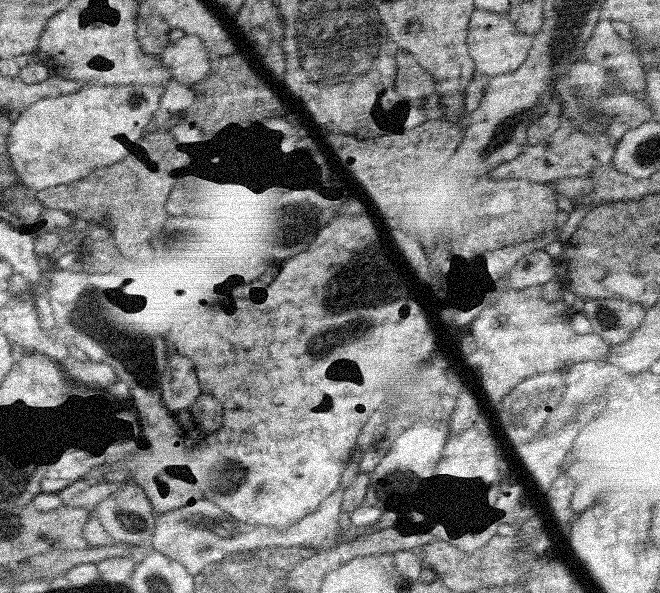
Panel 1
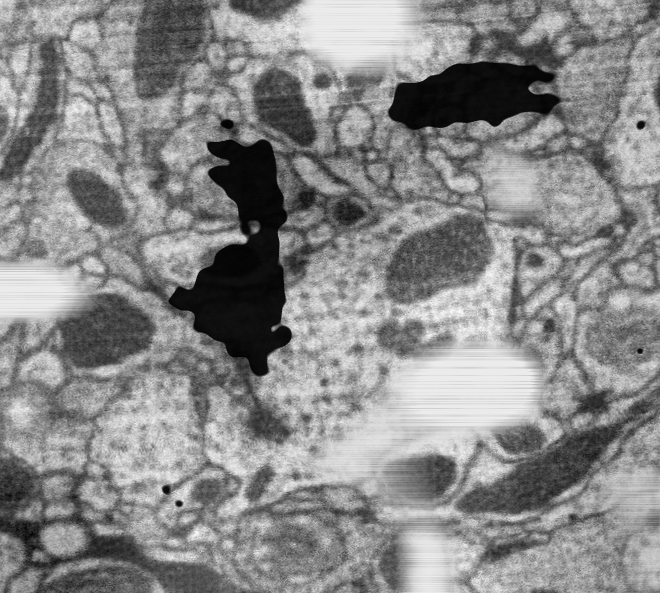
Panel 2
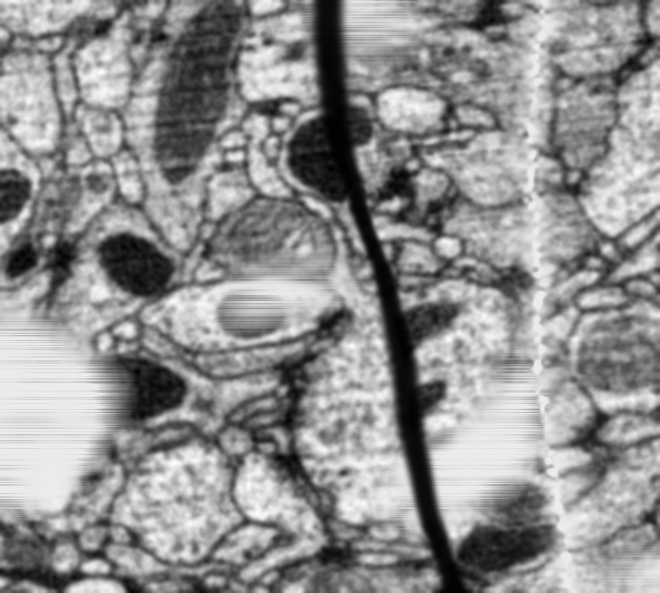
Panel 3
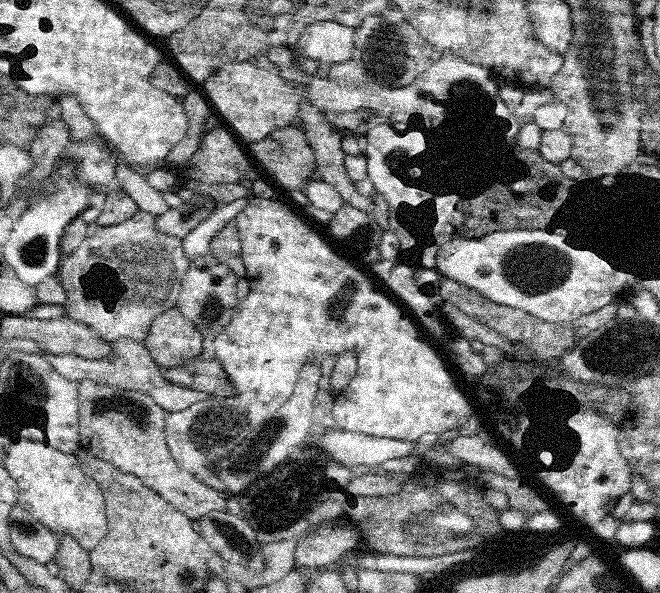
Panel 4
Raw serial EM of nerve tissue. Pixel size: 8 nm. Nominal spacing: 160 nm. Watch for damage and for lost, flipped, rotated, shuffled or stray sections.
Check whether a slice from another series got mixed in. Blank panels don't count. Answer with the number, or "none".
none

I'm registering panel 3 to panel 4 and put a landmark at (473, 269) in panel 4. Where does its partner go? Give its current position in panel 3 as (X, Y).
(304, 313)

